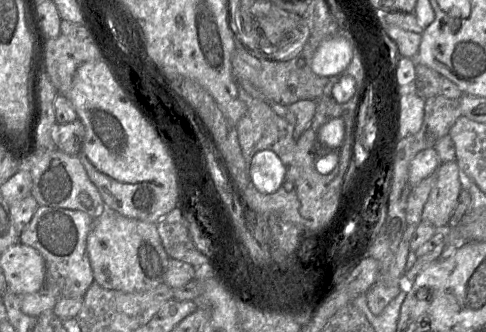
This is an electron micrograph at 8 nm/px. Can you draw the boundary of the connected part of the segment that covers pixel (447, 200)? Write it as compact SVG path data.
M456 161L441 163L436 170L436 183L423 208L422 220L438 229L446 229L464 183Z

